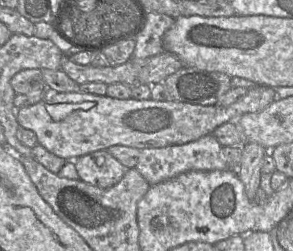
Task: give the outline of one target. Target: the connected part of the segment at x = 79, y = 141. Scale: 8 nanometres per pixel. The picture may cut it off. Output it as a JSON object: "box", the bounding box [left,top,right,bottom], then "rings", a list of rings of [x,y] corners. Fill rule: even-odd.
{"box":[16,85,276,160],"rings":[[[255,85],[237,102],[222,107],[203,106],[180,101],[117,99],[108,95],[81,92],[51,93],[50,97],[32,105],[16,109],[18,124],[32,130],[38,143],[49,152],[66,160],[73,160],[114,145],[138,149],[183,145],[211,134],[215,128],[236,120],[246,113],[256,113],[276,100],[274,88]]]}

